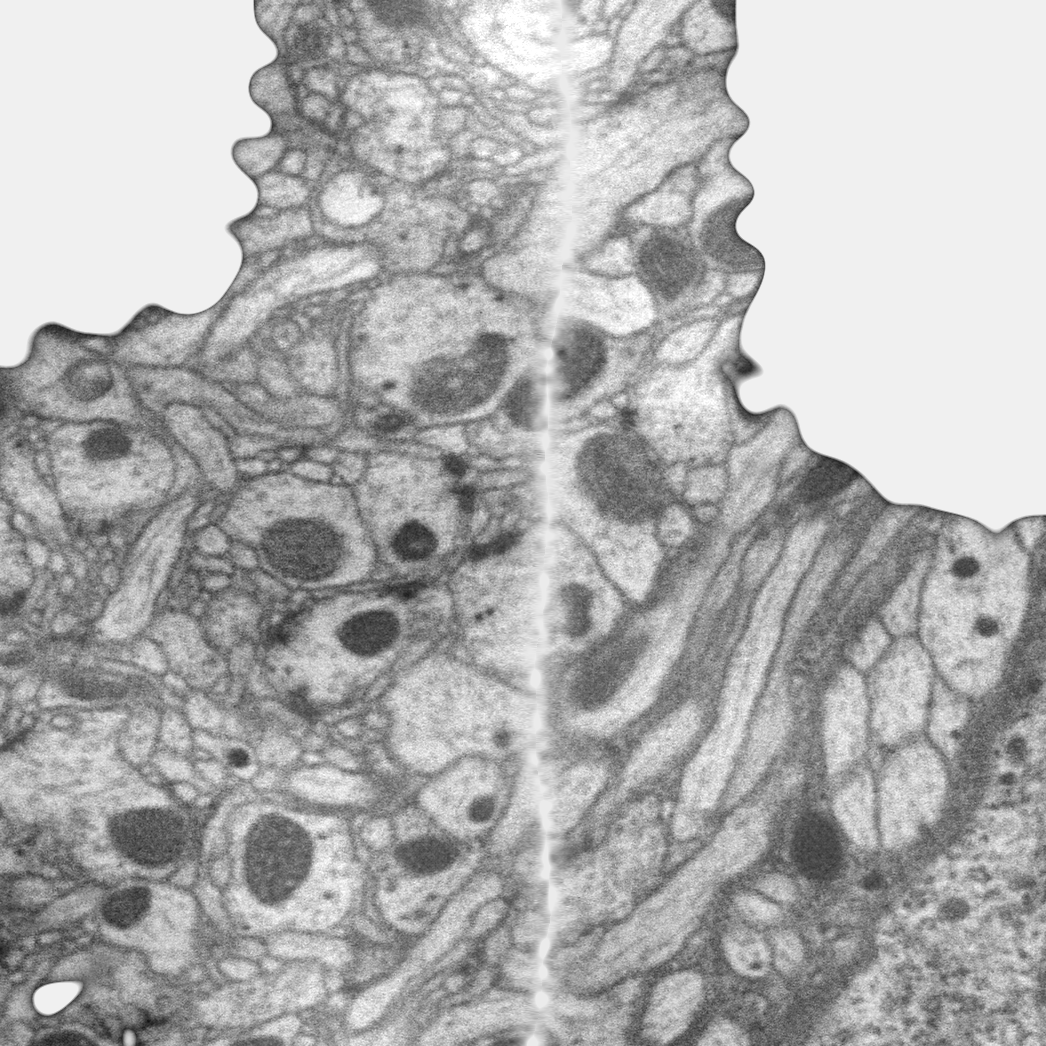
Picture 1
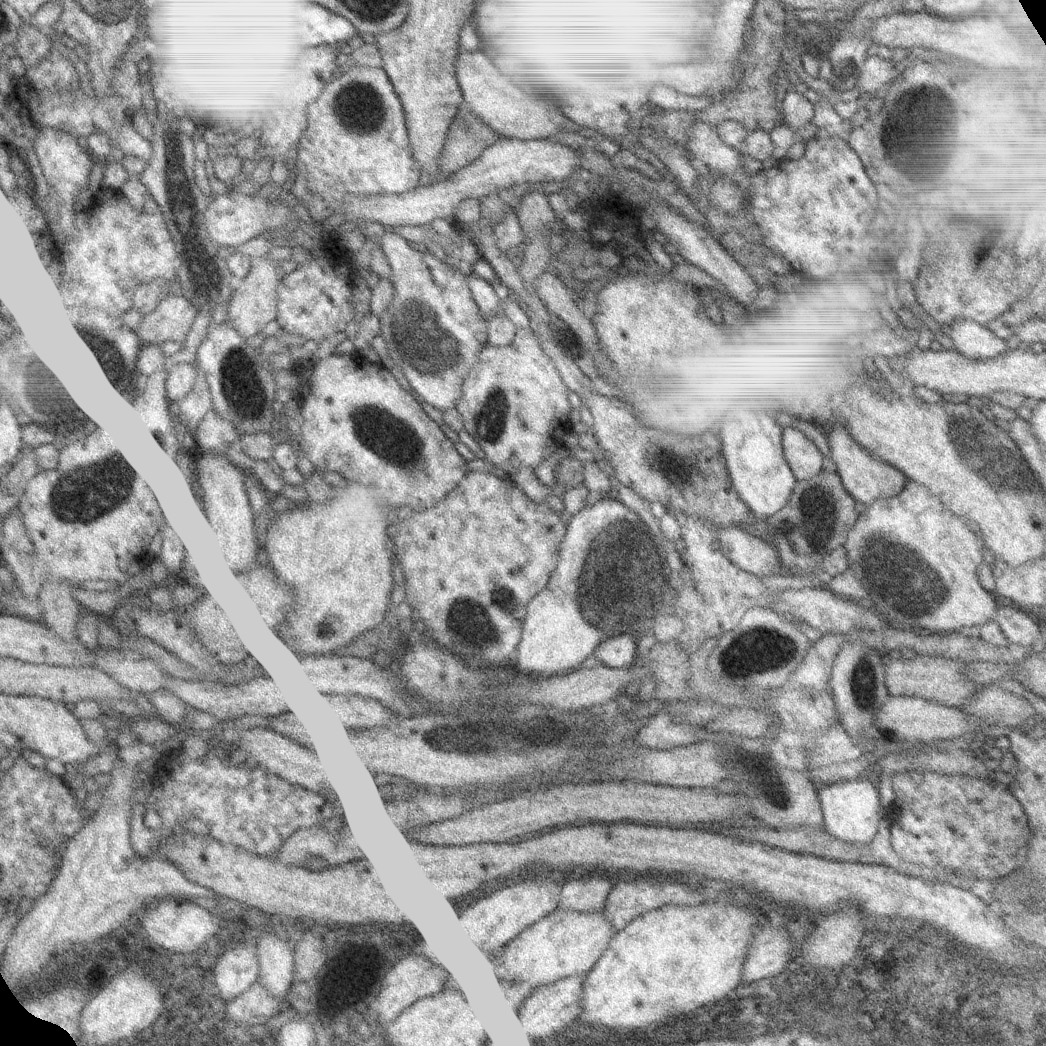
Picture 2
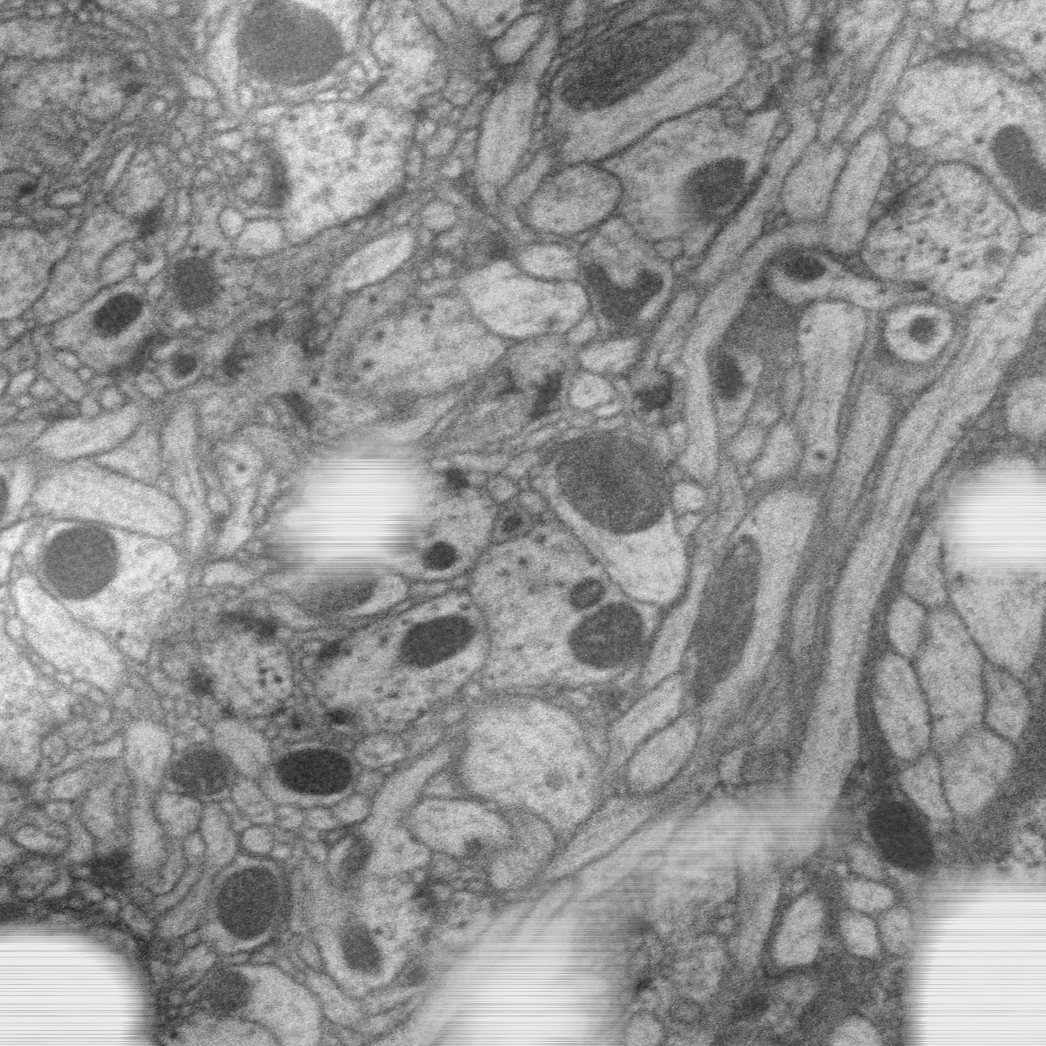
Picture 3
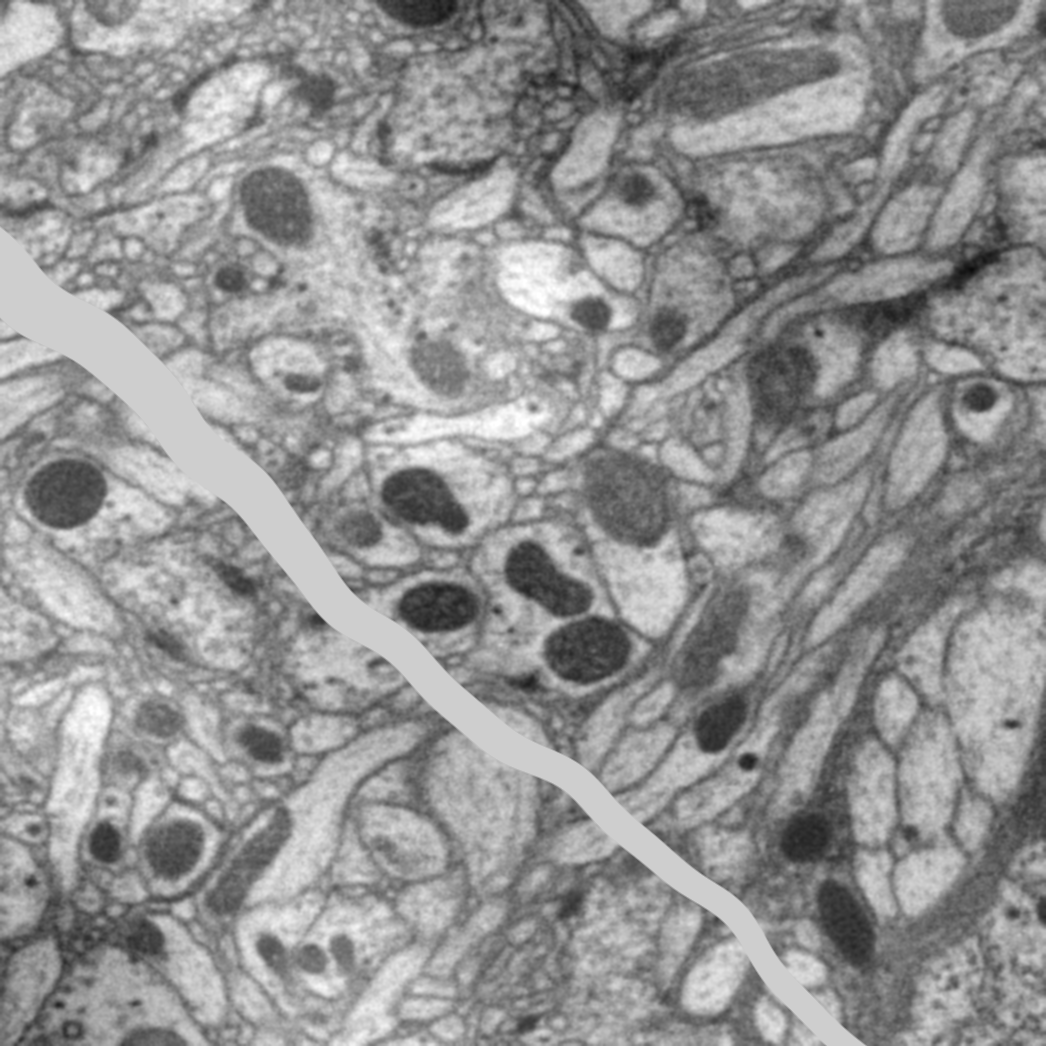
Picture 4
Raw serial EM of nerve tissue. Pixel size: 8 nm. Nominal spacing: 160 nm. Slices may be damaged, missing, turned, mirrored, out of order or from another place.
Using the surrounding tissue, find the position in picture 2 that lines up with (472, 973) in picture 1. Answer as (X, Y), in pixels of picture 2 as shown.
(109, 714)

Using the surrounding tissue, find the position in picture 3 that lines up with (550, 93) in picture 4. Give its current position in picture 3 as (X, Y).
(449, 117)

